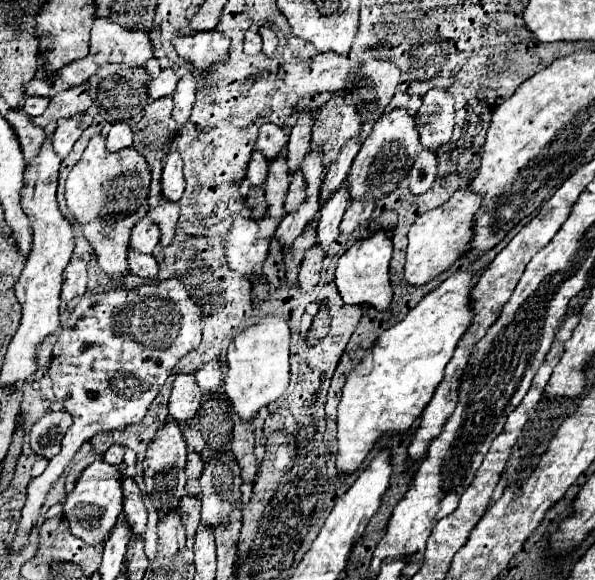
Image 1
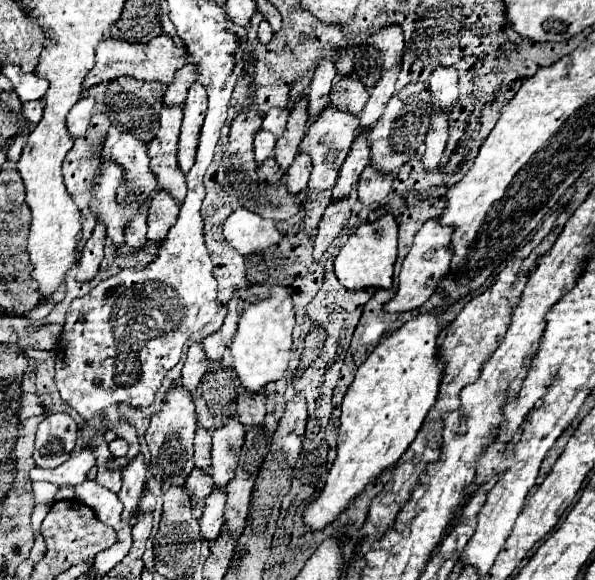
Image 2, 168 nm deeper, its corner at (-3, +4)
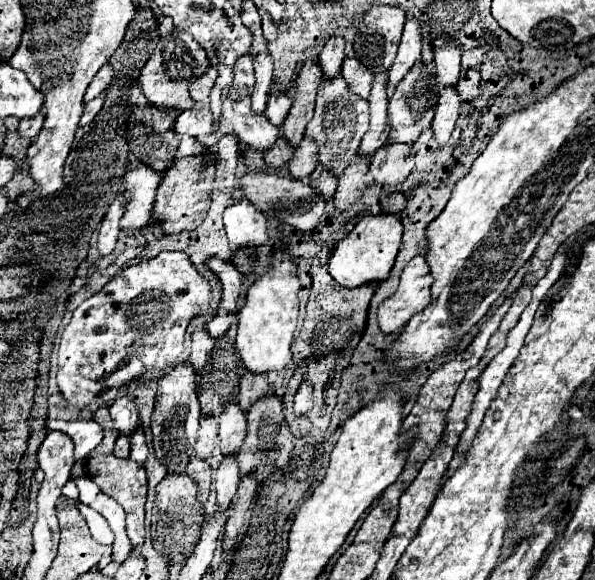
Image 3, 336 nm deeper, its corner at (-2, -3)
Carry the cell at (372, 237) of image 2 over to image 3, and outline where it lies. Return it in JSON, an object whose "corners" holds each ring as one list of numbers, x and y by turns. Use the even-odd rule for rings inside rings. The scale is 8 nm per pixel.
{"corners":[[391,213,365,215,331,251,329,257,331,277,345,287,357,287,357,285,387,279,401,245,401,235,403,235,403,225,397,215]]}

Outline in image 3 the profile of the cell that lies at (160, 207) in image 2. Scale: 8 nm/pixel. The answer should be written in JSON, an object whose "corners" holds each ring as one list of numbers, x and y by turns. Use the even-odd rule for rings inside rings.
{"corners":[[199,153,199,155,175,159,173,165,163,173,163,181,159,183,159,189,157,189,155,213,157,217,161,217,161,227,165,229,165,235,193,231,203,223,211,207,211,191,213,191,213,181,215,181,217,155,213,153,211,163,207,167,205,165,207,165,207,159,203,153]]}

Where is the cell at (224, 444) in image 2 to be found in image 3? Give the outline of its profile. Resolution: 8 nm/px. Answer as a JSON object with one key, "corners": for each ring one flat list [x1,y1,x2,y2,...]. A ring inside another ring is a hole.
{"corners":[[237,401,225,405,225,409,219,413,219,437,221,437,221,449,225,453,237,453,247,429,247,415,239,407]]}

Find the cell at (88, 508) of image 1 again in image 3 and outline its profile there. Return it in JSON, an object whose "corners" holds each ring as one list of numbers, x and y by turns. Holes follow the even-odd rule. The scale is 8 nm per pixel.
{"corners":[[119,397,111,403,109,411,111,411,111,419,113,419,115,429,131,435,133,429,137,427,137,421,139,421,139,411,137,411,135,403,129,397]]}

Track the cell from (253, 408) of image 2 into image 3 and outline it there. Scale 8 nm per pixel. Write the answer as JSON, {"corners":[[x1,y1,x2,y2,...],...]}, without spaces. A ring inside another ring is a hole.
{"corners":[[245,371,239,383,239,405,243,409,249,411,249,407,263,397,269,391,269,383,267,383,267,373,253,373,253,371]]}

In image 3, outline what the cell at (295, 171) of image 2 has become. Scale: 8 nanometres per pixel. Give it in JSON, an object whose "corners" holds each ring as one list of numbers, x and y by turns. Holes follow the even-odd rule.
{"corners":[[303,139,293,157,289,159,287,167,289,167,289,173,295,177,295,179,303,179,303,177,309,177,313,173,313,169,317,167,319,163,319,157,317,157,317,143,311,141,311,139]]}

